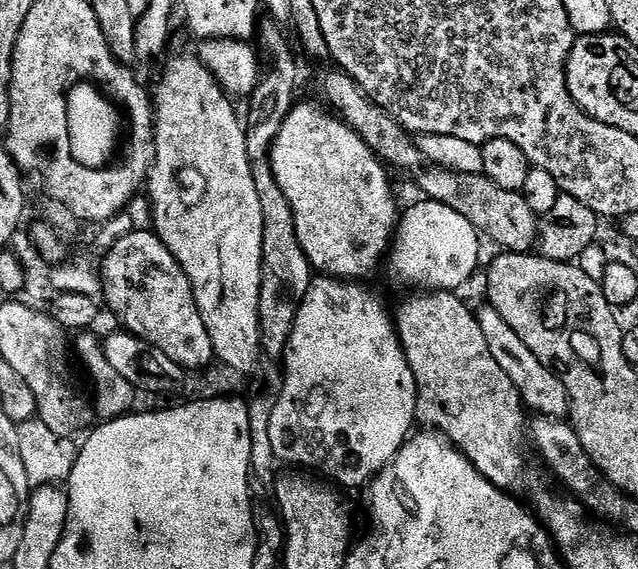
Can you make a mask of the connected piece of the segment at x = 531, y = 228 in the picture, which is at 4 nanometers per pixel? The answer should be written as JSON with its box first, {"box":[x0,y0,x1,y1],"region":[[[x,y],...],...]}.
{"box":[417,164,539,254],"region":[[[432,164],[417,174],[417,186],[430,202],[447,204],[459,216],[471,220],[473,227],[486,239],[498,242],[501,248],[515,254],[532,251],[538,245],[539,215],[527,204],[527,200],[516,190],[499,188],[484,173],[461,174],[458,170],[447,170]]]}

